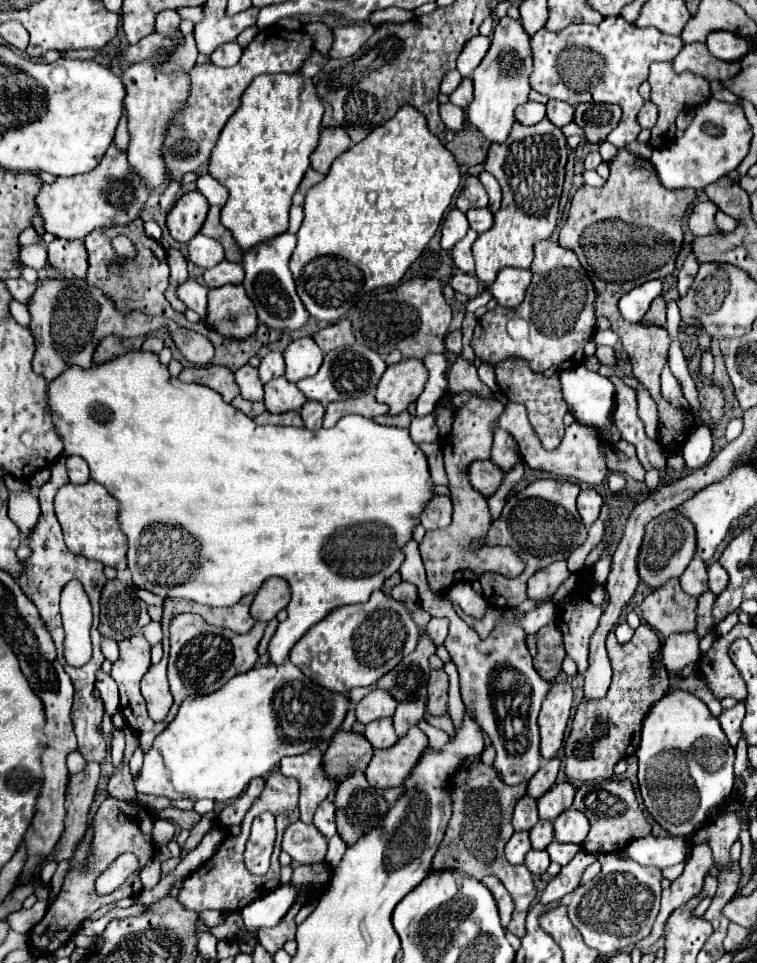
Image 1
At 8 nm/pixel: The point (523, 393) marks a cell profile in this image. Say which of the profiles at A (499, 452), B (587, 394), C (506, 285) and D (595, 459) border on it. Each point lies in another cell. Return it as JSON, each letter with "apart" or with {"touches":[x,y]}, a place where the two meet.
{"A":"apart","B":{"touches":[562,395]},"C":"apart","D":{"touches":[534,429]}}

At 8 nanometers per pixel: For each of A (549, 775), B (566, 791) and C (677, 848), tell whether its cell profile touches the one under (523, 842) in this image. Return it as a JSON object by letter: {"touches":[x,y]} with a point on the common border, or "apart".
{"A":"apart","B":"apart","C":"apart"}

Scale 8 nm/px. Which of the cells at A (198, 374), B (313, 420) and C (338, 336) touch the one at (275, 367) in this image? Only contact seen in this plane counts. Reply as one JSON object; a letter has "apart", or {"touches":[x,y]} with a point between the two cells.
{"A":"apart","B":"apart","C":"apart"}

